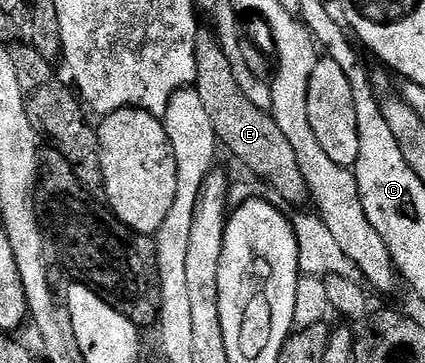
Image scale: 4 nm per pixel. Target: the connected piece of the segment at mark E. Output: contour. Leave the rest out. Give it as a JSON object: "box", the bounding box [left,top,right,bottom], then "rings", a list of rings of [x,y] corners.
{"box":[194,30,309,207],"rings":[[[211,30],[196,32],[196,82],[194,89],[198,97],[202,97],[202,105],[210,117],[210,125],[214,125],[217,144],[224,147],[244,167],[249,167],[264,183],[272,186],[277,200],[285,199],[288,203],[300,207],[309,202],[308,186],[302,177],[302,169],[298,169],[298,157],[294,157],[294,148],[282,134],[282,129],[272,120],[269,112],[257,109],[238,89],[238,81],[234,81],[234,69],[230,69],[230,61],[226,61],[226,53],[216,40]]]}

